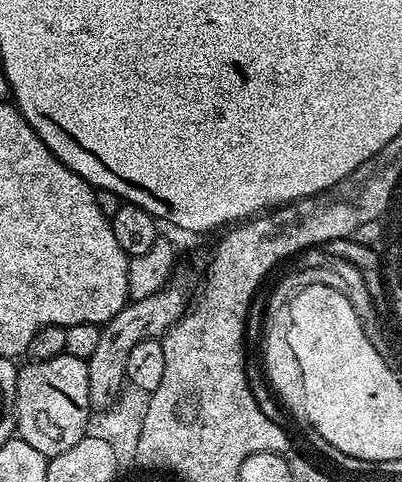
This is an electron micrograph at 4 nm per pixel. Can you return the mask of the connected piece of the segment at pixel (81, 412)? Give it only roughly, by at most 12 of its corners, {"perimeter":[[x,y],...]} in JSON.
{"perimeter":[[86,359],[30,360],[16,434],[49,460],[87,437]]}

